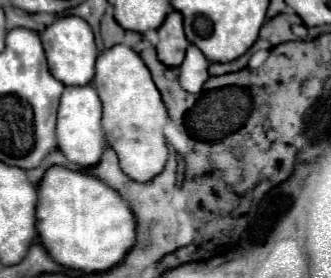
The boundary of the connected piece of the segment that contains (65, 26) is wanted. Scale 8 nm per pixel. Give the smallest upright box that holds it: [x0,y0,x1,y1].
[41,16,97,86]

